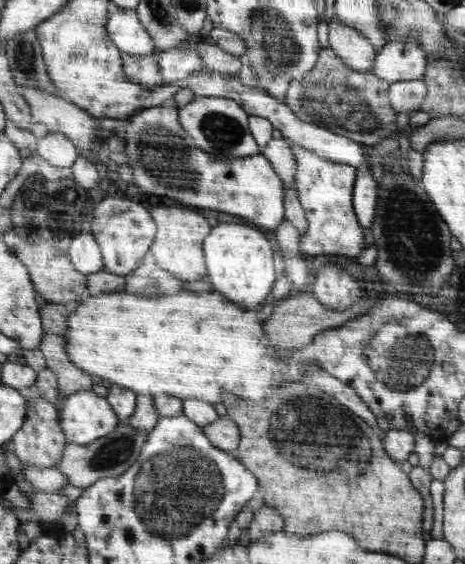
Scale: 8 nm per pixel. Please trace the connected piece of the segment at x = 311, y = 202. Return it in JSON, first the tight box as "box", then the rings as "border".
{"box":[289,142,369,258],"border":[[[289,142],[296,158],[295,190],[308,219],[308,230],[301,235],[300,251],[305,256],[338,255],[355,258],[369,247],[353,208],[353,190],[360,170],[348,164],[332,162],[300,143]]]}

